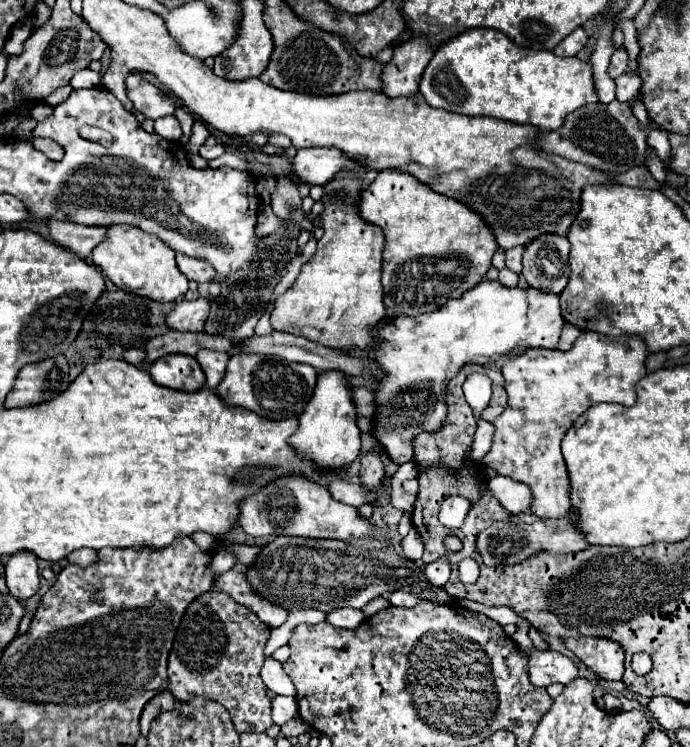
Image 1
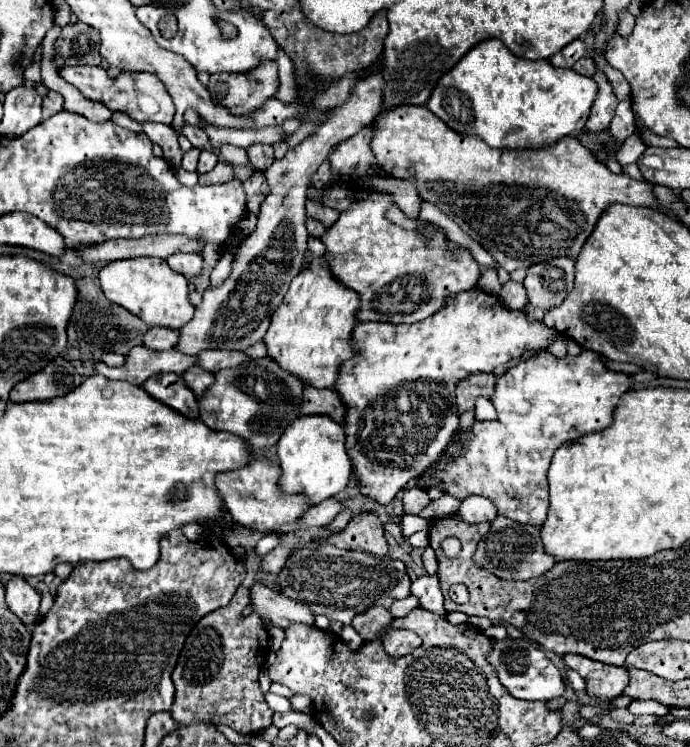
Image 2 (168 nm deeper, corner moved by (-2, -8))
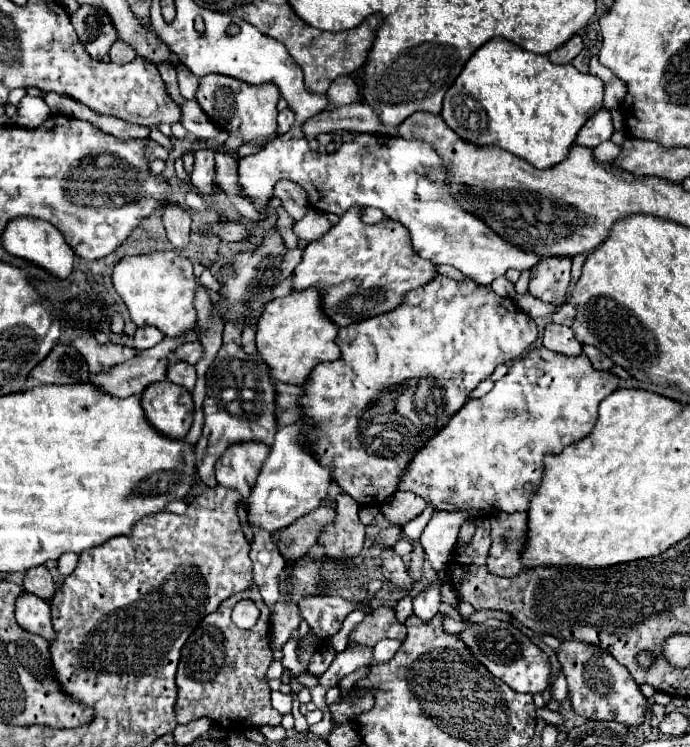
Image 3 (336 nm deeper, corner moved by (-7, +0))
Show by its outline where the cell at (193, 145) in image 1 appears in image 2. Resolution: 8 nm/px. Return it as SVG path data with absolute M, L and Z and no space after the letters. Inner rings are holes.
M191 149L191 151L187 151L185 155L183 155L183 163L181 163L181 167L185 169L185 171L195 171L197 169L197 159L199 159L199 149Z

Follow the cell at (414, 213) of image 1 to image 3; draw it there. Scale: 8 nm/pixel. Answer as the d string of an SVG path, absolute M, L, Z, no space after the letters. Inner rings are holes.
M352 207L340 217L340 223L330 227L328 233L324 233L318 241L312 241L306 245L304 257L294 271L294 289L320 287L324 291L324 311L334 323L338 323L340 327L346 327L350 323L358 323L358 321L394 311L396 307L402 305L404 295L408 291L430 283L434 277L438 277L436 263L428 259L420 259L414 253L410 233L404 225L388 217L384 217L374 225L368 225L362 221L362 209Z

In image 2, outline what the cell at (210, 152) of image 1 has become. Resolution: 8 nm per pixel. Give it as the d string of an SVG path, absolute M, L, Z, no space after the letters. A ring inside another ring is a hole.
M201 151L201 157L199 157L199 167L197 167L197 173L207 173L211 171L215 165L217 165L217 155L213 151Z

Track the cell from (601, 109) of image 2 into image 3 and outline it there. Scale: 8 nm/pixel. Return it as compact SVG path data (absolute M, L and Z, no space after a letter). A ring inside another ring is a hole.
M602 107L584 123L584 127L580 129L576 141L584 147L598 147L602 141L610 139L612 133L614 133L614 127L612 127L610 109Z

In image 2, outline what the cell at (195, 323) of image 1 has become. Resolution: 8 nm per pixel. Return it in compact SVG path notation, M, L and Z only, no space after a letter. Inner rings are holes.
M151 327L143 337L143 345L155 351L163 351L163 349L173 349L177 339L179 339L179 331L165 327Z

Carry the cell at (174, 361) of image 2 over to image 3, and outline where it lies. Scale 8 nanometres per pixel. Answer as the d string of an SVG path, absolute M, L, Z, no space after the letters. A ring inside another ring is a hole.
M94 337L76 339L72 345L82 353L82 357L86 359L86 363L90 367L90 373L94 373L94 375L102 373L102 371L110 371L118 363L124 363L138 355L138 349L134 349L134 347L124 347L124 345L116 345L116 343L100 345Z

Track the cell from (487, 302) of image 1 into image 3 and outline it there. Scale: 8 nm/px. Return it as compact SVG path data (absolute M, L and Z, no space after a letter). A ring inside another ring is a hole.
M438 275L436 279L432 279L432 283L418 287L416 291L410 291L406 295L402 307L398 307L396 311L388 311L384 315L364 319L356 325L352 323L352 325L340 329L336 339L338 339L338 347L342 351L342 359L332 361L332 363L320 363L312 371L308 383L304 385L304 389L308 391L308 395L304 395L304 413L306 413L304 419L312 425L312 429L308 431L308 441L310 441L312 449L316 451L316 457L320 459L320 463L326 463L328 467L334 469L334 481L342 487L344 493L348 493L360 505L380 505L396 493L398 483L404 477L414 455L420 451L420 445L424 447L452 419L452 415L456 415L456 411L460 411L460 407L464 407L470 391L480 381L490 377L498 365L518 359L526 351L526 347L530 347L538 339L538 331L536 331L536 323L526 313L522 313L510 297L496 295L490 285L478 285L472 279L454 281L450 277Z

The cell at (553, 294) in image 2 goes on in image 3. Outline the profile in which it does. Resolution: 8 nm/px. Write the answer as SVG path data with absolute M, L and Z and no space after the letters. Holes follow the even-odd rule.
M570 257L540 259L540 263L530 269L530 295L554 305L562 305L570 283L570 267Z

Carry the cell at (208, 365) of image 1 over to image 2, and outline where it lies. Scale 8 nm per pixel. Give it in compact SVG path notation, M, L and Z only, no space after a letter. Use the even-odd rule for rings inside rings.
M189 367L183 375L183 381L185 381L185 385L197 395L197 397L201 397L203 395L203 391L213 383L213 375L211 373L207 373L207 371L203 371L201 367Z

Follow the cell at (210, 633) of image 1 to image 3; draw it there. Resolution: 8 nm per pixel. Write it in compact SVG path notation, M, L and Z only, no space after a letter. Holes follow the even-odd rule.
M250 585L248 589L228 597L224 603L220 603L220 607L206 615L200 625L196 627L196 631L188 637L188 643L182 647L182 657L178 663L178 673L176 673L176 685L178 685L178 701L176 701L176 721L178 723L190 723L198 717L212 717L214 721L218 721L218 725L224 725L226 729L232 731L242 731L242 729L250 729L250 727L262 727L262 725L280 725L282 715L270 705L270 687L268 687L268 679L266 679L266 671L268 665L272 661L272 651L270 651L270 639L268 639L268 627L270 627L270 609L264 605L260 591L256 585ZM248 597L256 603L256 607L260 609L260 619L252 629L238 629L232 619L232 607L242 599Z

